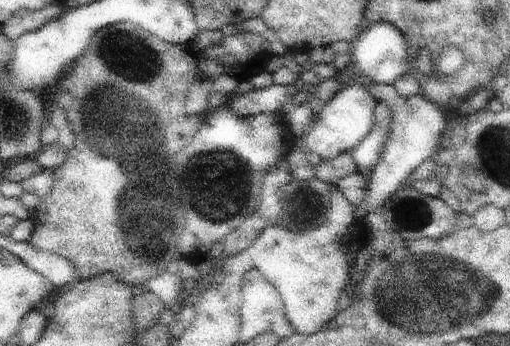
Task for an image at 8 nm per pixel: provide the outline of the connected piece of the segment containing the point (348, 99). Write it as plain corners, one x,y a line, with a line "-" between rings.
352,84
344,90
340,90
318,114
314,120
314,126
308,128
306,134
302,134
296,140
296,146
302,148
306,154
314,152
324,160
338,158
340,154
352,154
370,134
374,126
374,108
378,100
374,100
372,92
360,84

